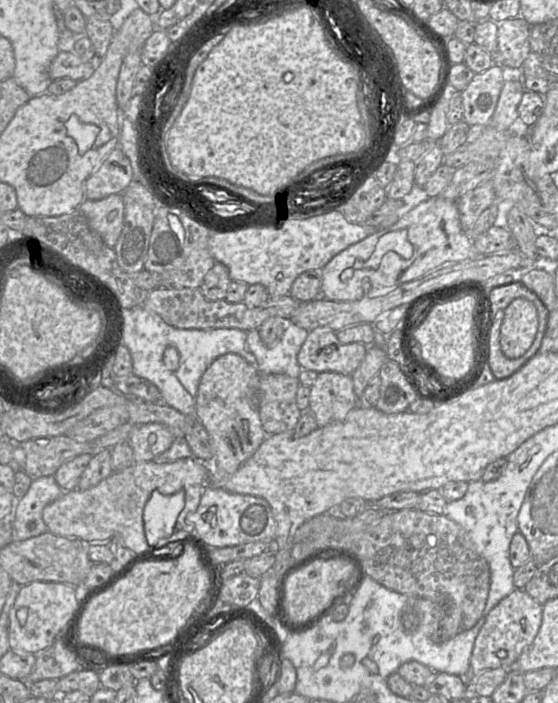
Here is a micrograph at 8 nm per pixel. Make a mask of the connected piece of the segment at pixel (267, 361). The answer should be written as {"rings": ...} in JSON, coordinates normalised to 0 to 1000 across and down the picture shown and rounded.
{"rings":[[[518,457],[502,485],[491,494],[478,494],[470,486],[462,468],[444,471],[443,494],[459,509],[462,529],[468,533],[511,532],[534,538],[541,523],[532,505],[552,474]]]}

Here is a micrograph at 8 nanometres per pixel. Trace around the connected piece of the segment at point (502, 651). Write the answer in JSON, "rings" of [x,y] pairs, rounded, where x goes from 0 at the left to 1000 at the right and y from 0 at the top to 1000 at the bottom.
{"rings":[[[921,838],[873,875],[860,895],[842,936],[842,954],[851,962],[871,953],[919,950],[935,926],[961,906],[971,886],[971,861],[939,838]]]}

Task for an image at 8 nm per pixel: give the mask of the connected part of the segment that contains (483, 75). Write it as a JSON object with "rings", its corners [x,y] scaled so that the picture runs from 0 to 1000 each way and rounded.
{"rings":[[[884,91],[871,101],[849,107],[826,131],[830,171],[841,179],[876,176],[905,114],[923,104]]]}

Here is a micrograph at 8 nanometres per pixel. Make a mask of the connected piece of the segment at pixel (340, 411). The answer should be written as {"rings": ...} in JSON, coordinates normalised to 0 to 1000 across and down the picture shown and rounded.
{"rings":[[[575,529],[556,550],[554,582],[568,606],[581,607],[600,599],[618,596],[640,579],[640,566],[627,533],[604,529]]]}

